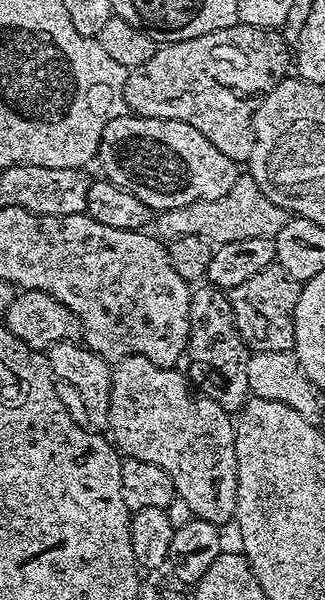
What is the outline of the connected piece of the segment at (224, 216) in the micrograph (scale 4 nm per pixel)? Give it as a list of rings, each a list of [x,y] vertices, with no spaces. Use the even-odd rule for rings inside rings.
[[[248,174],[239,175],[238,181],[224,194],[224,198],[192,202],[188,206],[169,208],[157,217],[157,235],[169,242],[177,236],[200,236],[215,245],[236,242],[244,238],[275,237],[286,225],[288,214],[263,194],[260,186]]]

